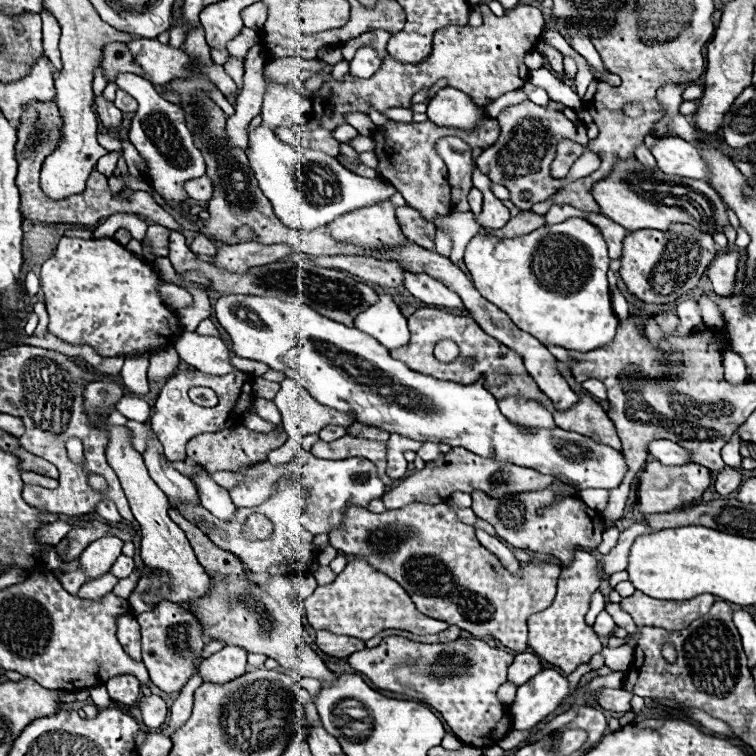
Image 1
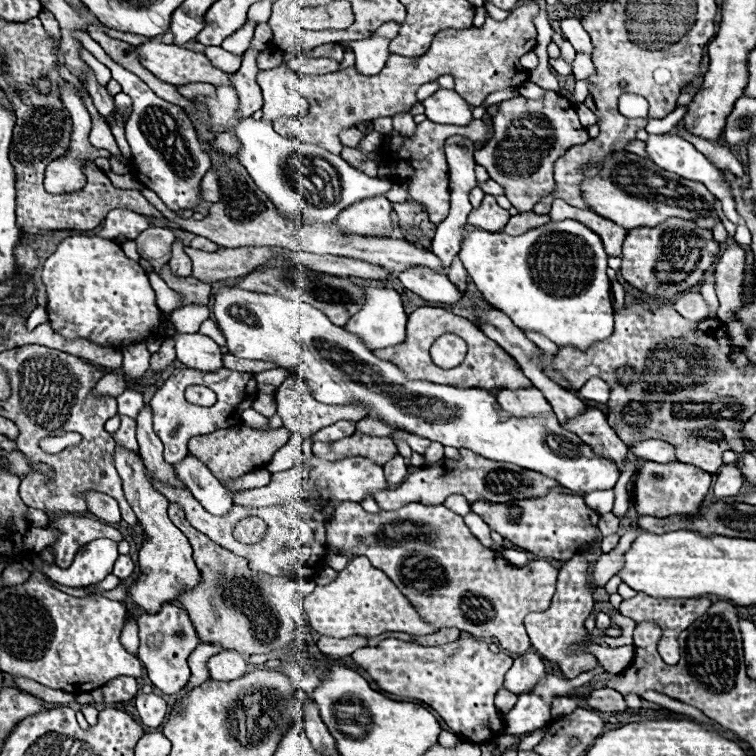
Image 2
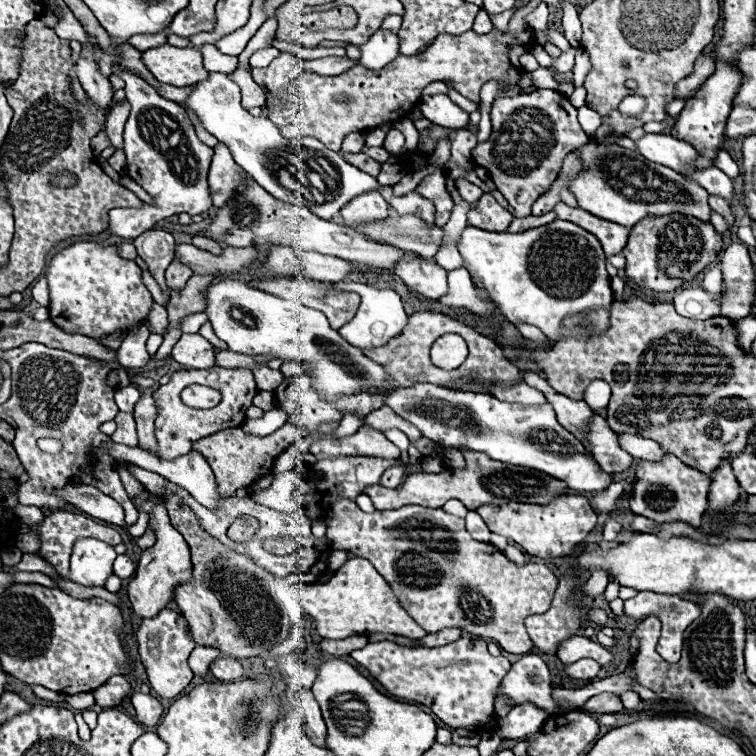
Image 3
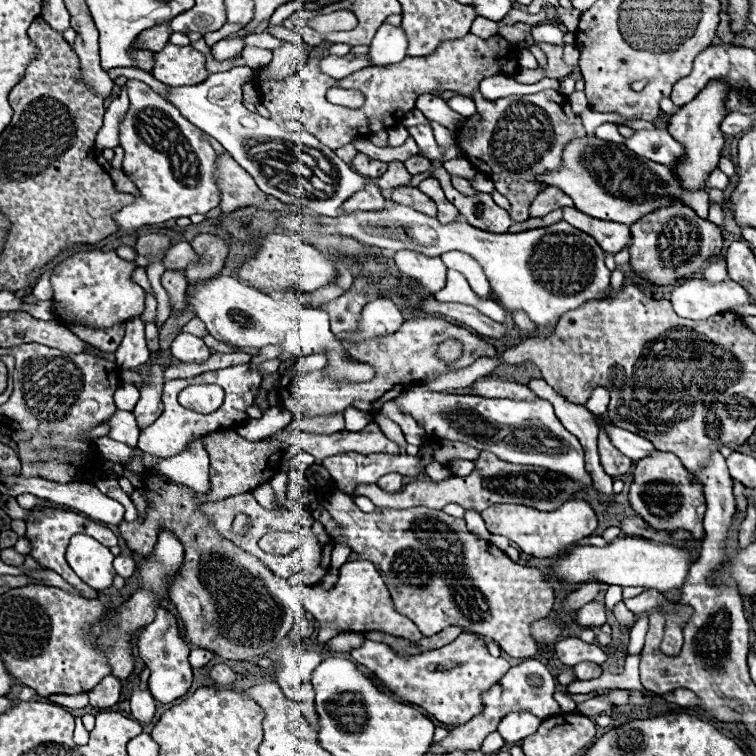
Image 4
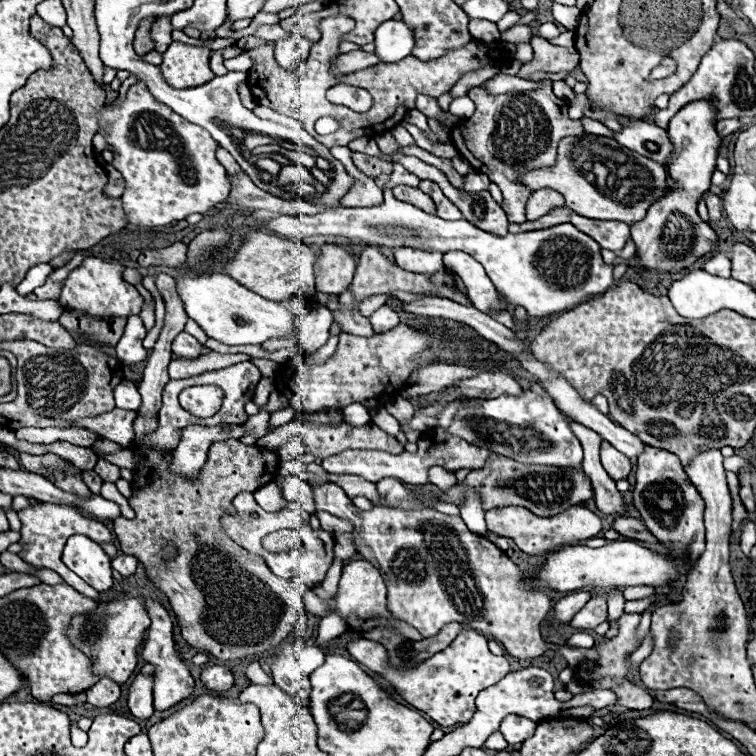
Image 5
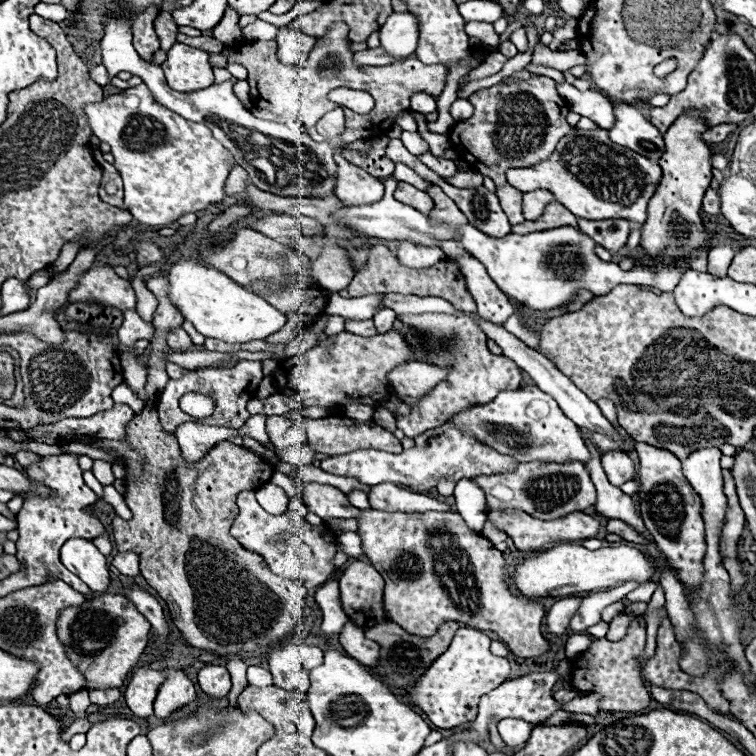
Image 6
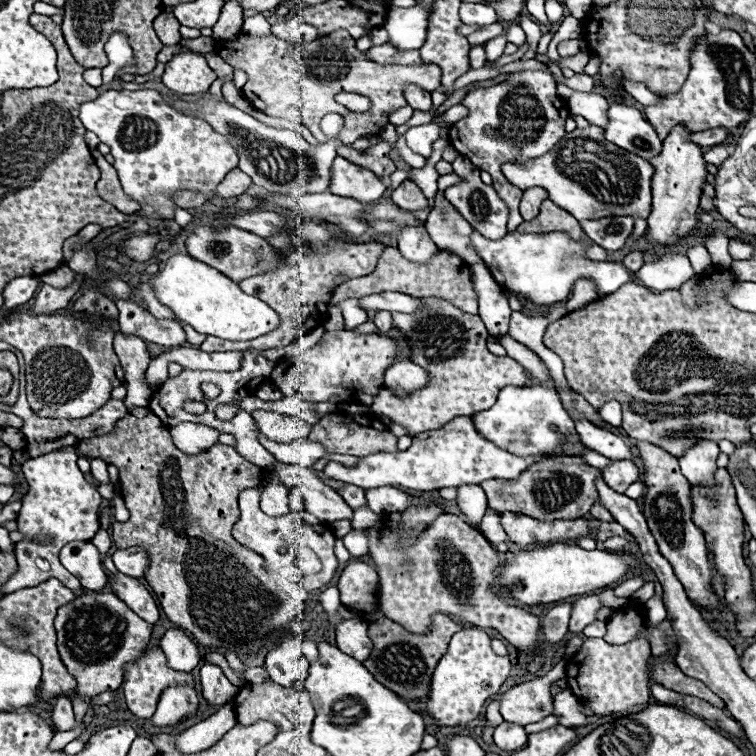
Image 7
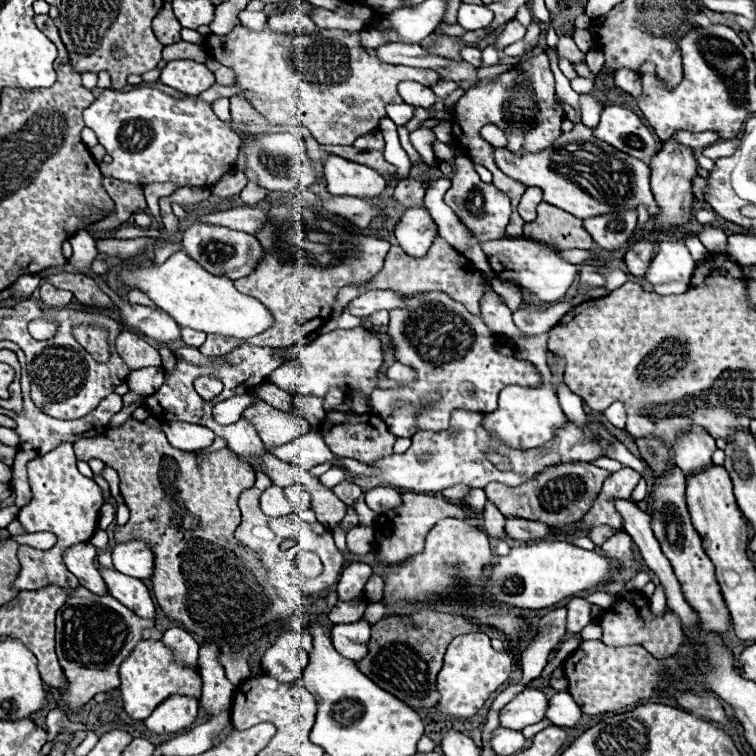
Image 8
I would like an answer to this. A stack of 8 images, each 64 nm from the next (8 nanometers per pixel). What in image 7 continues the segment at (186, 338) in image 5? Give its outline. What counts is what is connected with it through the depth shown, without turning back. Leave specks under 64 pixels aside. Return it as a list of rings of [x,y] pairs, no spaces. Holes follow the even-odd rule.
[[[114,300],[120,316],[120,332],[140,336],[148,342],[162,344],[168,348],[182,346],[186,342],[186,334],[176,320],[156,320],[146,308],[140,308],[134,300]]]

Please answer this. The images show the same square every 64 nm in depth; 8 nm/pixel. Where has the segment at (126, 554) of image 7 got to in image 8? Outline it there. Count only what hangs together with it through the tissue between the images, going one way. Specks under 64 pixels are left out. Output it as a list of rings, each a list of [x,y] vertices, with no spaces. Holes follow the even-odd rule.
[[[130,540],[122,544],[114,544],[112,550],[114,568],[126,576],[144,580],[154,572],[154,552],[142,540]]]

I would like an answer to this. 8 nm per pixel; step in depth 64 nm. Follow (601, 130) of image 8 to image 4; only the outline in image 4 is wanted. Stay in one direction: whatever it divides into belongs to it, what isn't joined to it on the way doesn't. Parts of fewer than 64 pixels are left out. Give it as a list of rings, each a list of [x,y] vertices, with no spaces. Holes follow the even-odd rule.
[[[664,128],[636,130],[630,138],[626,138],[624,144],[632,152],[664,166],[674,166],[684,156],[682,144],[678,144]]]

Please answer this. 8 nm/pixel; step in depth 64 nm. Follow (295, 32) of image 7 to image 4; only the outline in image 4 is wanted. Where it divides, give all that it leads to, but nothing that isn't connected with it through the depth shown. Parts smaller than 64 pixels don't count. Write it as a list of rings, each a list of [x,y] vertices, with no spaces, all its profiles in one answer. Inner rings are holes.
[[[282,42],[282,46],[272,50],[272,62],[268,68],[264,68],[268,78],[282,80],[284,76],[296,74],[296,70],[306,62],[308,48],[306,44],[296,44],[296,42]]]

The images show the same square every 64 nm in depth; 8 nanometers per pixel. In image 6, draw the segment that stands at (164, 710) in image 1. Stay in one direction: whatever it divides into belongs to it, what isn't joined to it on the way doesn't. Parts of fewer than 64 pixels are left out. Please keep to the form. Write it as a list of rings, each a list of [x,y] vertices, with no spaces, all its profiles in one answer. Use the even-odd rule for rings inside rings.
[[[144,664],[138,670],[134,668],[130,672],[130,680],[128,680],[124,698],[126,698],[128,708],[138,718],[152,716],[154,698],[156,698],[160,682],[164,682],[164,680],[166,680],[166,674],[162,670],[152,670],[150,664]]]

